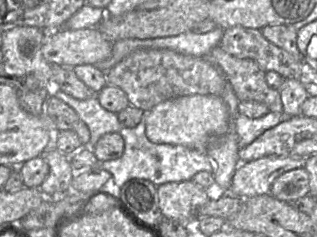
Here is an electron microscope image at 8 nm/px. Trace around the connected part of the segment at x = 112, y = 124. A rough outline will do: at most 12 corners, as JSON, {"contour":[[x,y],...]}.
{"contour":[[58,89],[51,94],[73,108],[88,126],[93,149],[104,134],[119,133],[117,114],[96,94],[76,99]]}

